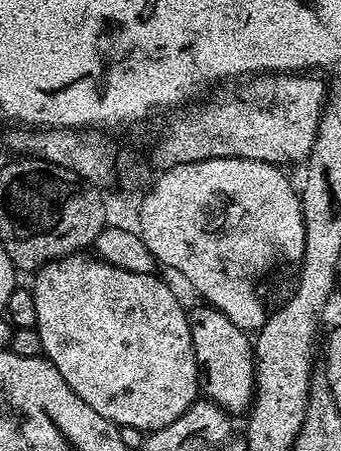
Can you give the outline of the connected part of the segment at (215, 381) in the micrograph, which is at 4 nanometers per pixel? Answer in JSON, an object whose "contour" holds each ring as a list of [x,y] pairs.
{"contour":[[[197,305],[192,310],[188,312],[189,328],[193,338],[197,366],[203,376],[204,398],[218,403],[233,417],[237,417],[240,411],[241,414],[248,412],[249,408],[253,406],[253,386],[255,385],[254,340],[246,331],[239,329],[239,325],[235,325],[235,321],[231,321],[216,307]]]}

